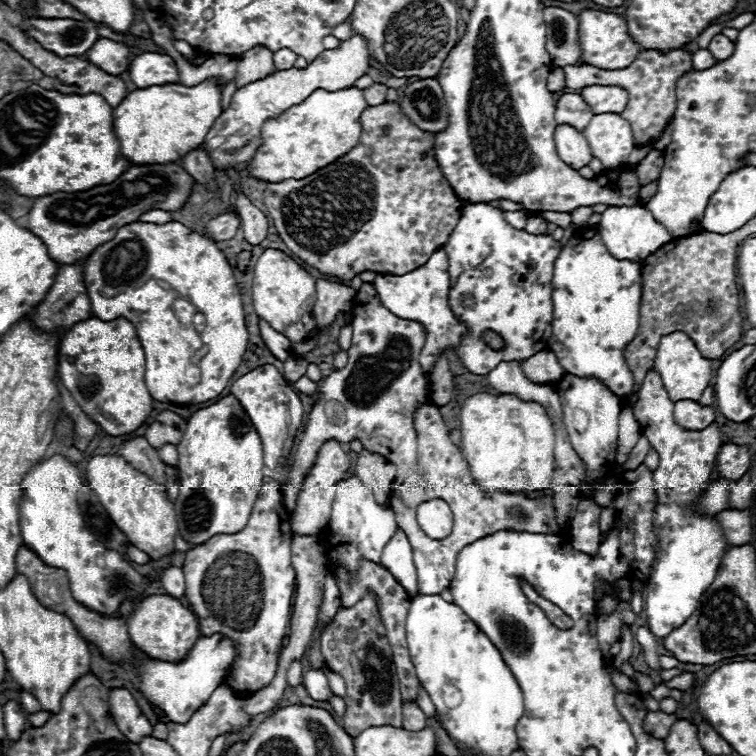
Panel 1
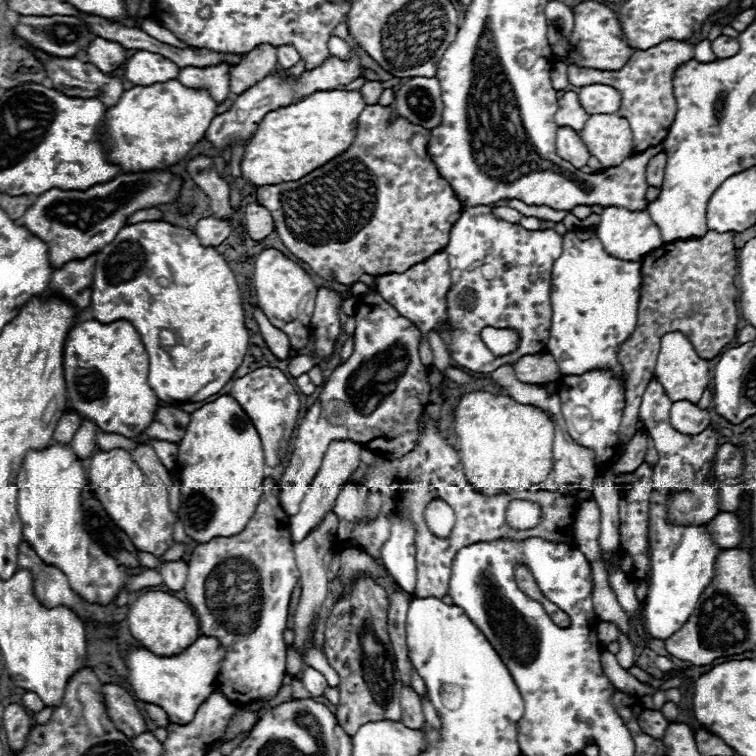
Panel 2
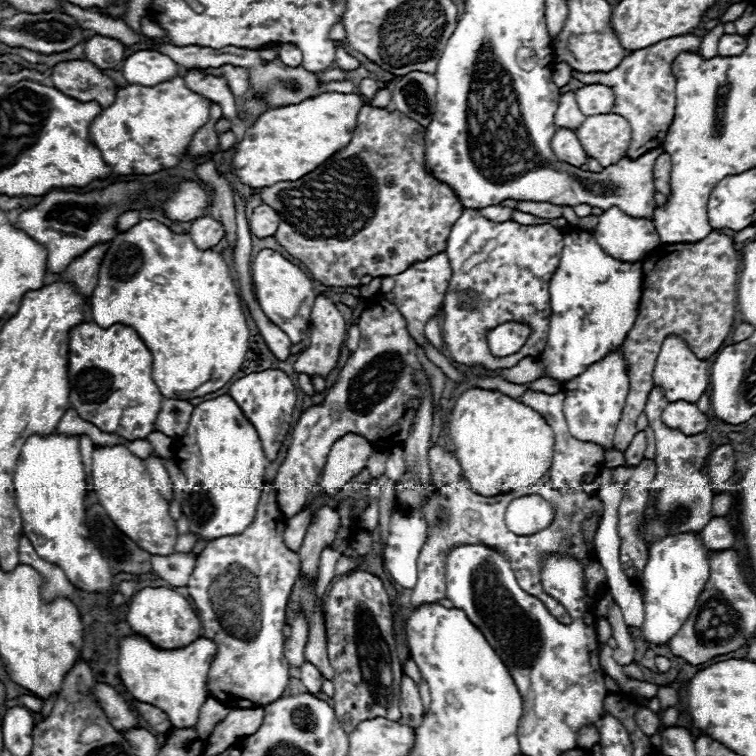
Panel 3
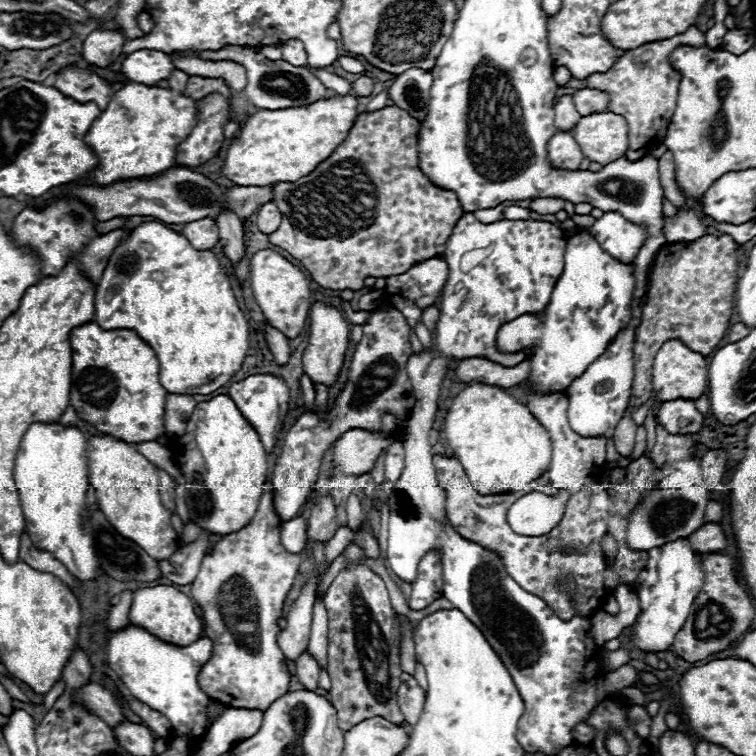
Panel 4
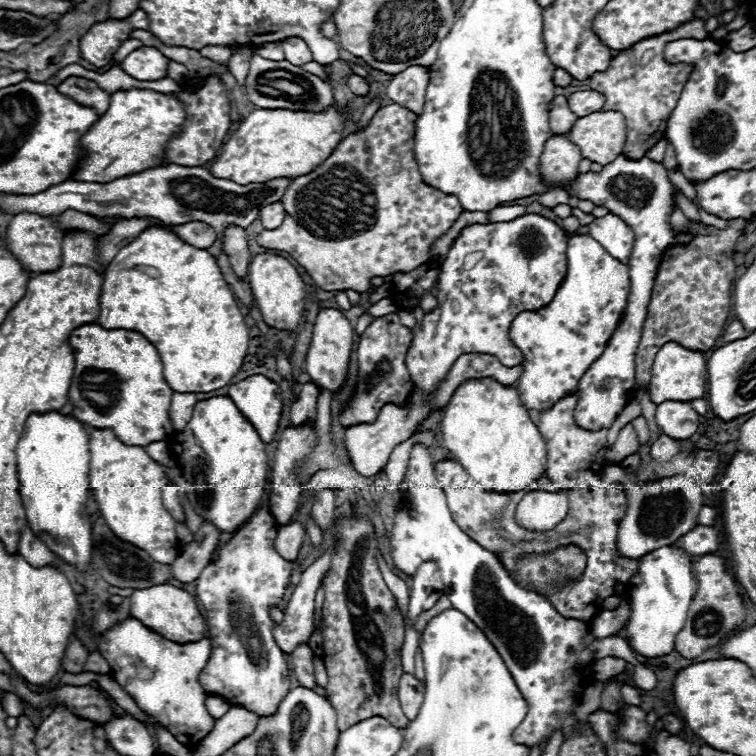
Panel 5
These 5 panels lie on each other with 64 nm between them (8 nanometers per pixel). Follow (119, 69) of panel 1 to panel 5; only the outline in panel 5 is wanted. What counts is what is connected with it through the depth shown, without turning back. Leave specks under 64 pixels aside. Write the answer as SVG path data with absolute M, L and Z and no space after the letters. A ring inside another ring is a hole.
M136 10L128 20L106 20L94 24L80 40L82 58L94 66L106 66L134 28L150 28L146 12Z

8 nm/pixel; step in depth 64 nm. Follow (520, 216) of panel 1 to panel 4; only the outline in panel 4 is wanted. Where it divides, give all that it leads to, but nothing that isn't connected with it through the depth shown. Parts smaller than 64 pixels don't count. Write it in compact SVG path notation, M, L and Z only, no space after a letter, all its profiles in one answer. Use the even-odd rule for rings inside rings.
M496 206L496 208L484 208L484 210L476 210L474 212L478 220L490 224L490 222L498 222L504 218L504 206Z

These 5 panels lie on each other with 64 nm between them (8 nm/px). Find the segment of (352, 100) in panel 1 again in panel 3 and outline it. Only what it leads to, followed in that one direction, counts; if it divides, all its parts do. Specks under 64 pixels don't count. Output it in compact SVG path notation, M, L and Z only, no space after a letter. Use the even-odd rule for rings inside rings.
M324 92L300 104L266 110L246 130L244 140L240 142L232 160L234 174L242 184L252 188L274 186L278 182L294 182L306 176L352 140L356 116L362 106L364 102L360 94Z

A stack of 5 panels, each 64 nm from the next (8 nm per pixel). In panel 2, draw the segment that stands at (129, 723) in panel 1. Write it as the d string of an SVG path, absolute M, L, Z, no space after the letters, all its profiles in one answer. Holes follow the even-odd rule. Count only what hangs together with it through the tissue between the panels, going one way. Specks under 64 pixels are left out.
M104 684L102 696L104 696L104 704L106 704L110 720L122 734L126 734L128 738L134 738L148 730L144 716L136 708L134 698L128 694L126 688L114 686L114 684Z

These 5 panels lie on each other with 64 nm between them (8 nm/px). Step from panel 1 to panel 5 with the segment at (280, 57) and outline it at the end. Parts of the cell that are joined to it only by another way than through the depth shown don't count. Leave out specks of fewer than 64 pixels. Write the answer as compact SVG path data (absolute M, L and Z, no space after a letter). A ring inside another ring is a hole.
M290 38L290 40L284 40L282 42L282 50L284 50L284 56L290 64L294 66L304 66L308 62L312 62L312 54L306 46L306 42L302 38Z

